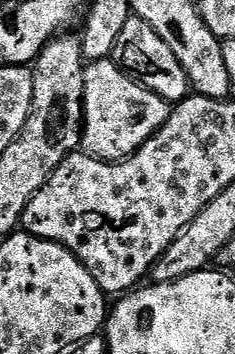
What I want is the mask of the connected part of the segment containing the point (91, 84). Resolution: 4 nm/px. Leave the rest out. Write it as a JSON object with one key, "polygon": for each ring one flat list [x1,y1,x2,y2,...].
{"polygon":[[113,59,92,60,82,74,82,142,86,155,97,160,124,160,166,124,172,108,156,93,127,76]]}

